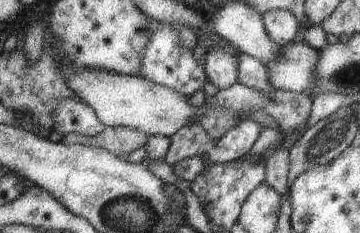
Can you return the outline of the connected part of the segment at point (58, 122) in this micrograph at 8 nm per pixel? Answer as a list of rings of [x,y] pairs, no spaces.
[[[62,98],[52,114],[54,114],[52,130],[63,137],[72,132],[84,136],[96,136],[106,129],[105,124],[98,120],[94,109],[80,99]]]

